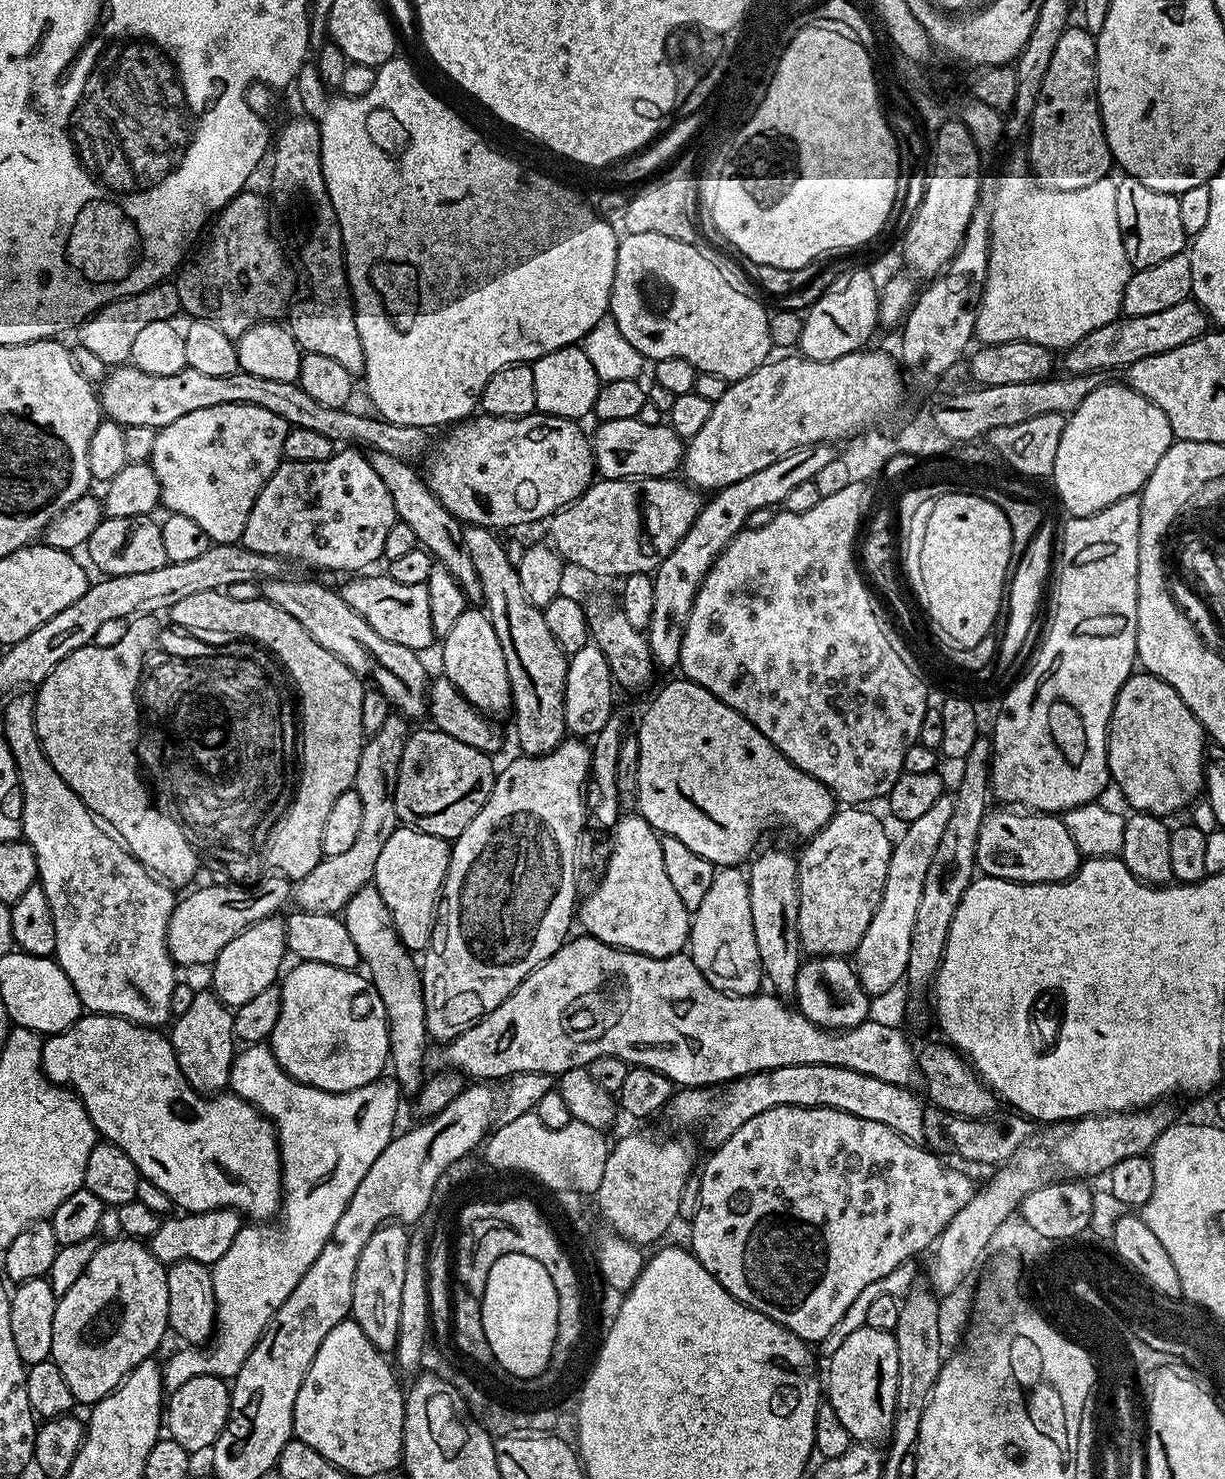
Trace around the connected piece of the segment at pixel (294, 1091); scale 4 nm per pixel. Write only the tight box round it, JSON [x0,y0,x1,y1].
[163,1041,402,1390]

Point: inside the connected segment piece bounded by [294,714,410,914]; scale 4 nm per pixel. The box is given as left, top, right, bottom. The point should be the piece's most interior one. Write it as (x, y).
(328, 888)

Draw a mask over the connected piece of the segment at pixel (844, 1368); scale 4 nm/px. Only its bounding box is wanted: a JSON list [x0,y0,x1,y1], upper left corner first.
[826,1328,898,1445]

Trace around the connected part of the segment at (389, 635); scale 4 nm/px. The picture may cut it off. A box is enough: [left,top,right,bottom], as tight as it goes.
[342,574,437,653]

